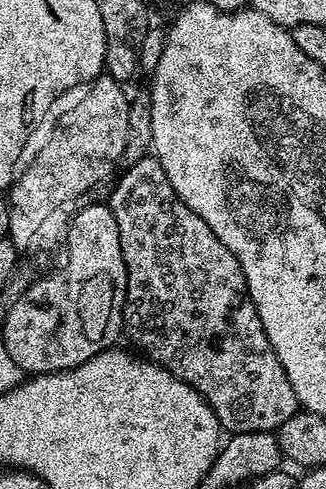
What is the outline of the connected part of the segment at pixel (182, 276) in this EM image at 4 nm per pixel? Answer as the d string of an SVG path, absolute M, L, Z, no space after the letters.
M148 156L130 163L126 169L127 171L123 175L121 175L122 173L118 175L118 178L120 177L119 183L116 184L115 191L111 194L109 205L117 220L117 236L121 240L121 256L125 256L125 268L127 269L127 295L123 305L123 330L126 337L127 334L131 337L132 344L130 343L130 345L136 351L149 356L150 361L156 362L159 366L164 366L169 373L177 376L177 380L187 382L195 389L209 404L209 408L213 408L220 427L224 431L231 434L248 434L258 430L278 431L279 426L285 424L285 420L289 420L295 414L300 413L301 407L293 392L293 384L289 384L289 376L285 376L285 368L281 368L281 360L277 360L277 352L273 352L273 348L265 336L261 316L257 316L257 308L251 303L251 297L245 284L245 272L241 272L241 264L237 260L237 256L233 256L233 252L229 252L229 248L225 248L225 244L221 244L221 240L217 240L217 236L213 236L213 228L209 228L209 224L205 224L205 220L201 220L201 216L197 216L197 212L190 210L180 200L173 184L169 184L169 180L165 176L165 168L161 168L161 164L154 156Z

